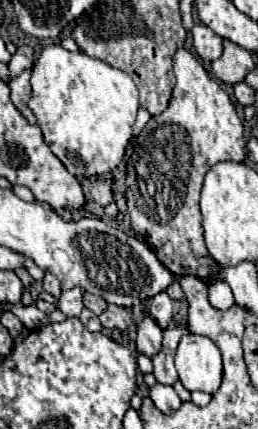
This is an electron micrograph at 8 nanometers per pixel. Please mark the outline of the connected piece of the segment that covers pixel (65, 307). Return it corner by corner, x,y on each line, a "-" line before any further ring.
73,287
73,289
65,291
59,297
59,309
67,317
79,317
79,313
83,309
83,289
81,287

